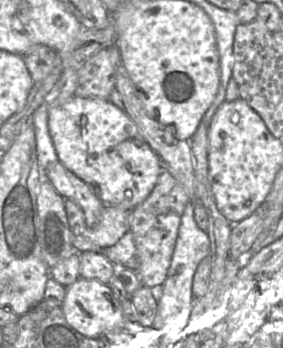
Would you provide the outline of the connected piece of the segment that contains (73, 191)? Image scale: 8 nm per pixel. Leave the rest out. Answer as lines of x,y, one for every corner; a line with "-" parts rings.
59,160
48,166
45,179
65,200
72,200
82,208
88,227
93,228
98,224
105,205
87,183
65,168

